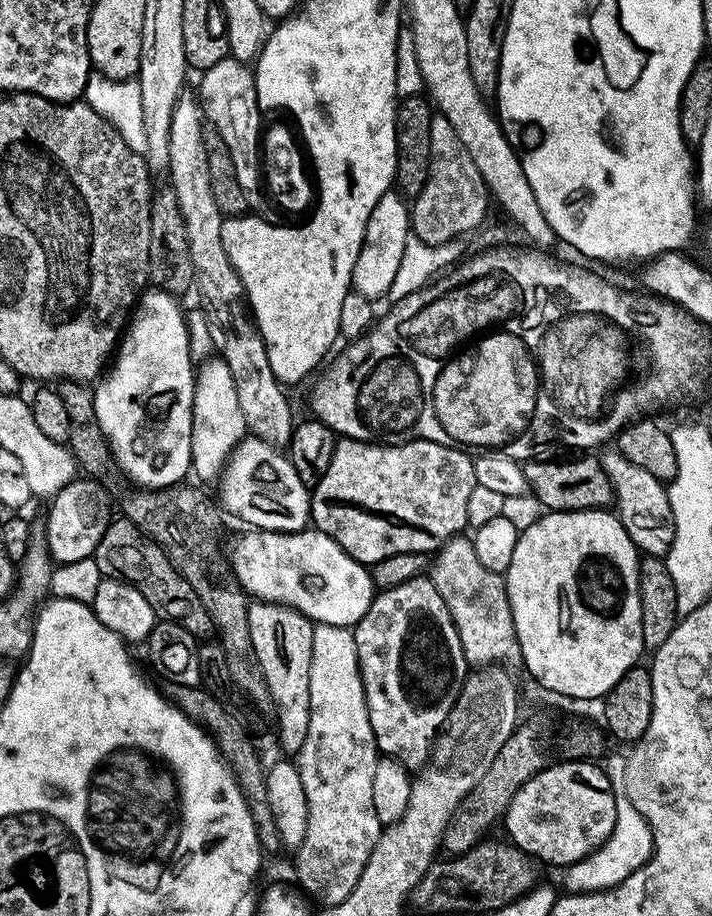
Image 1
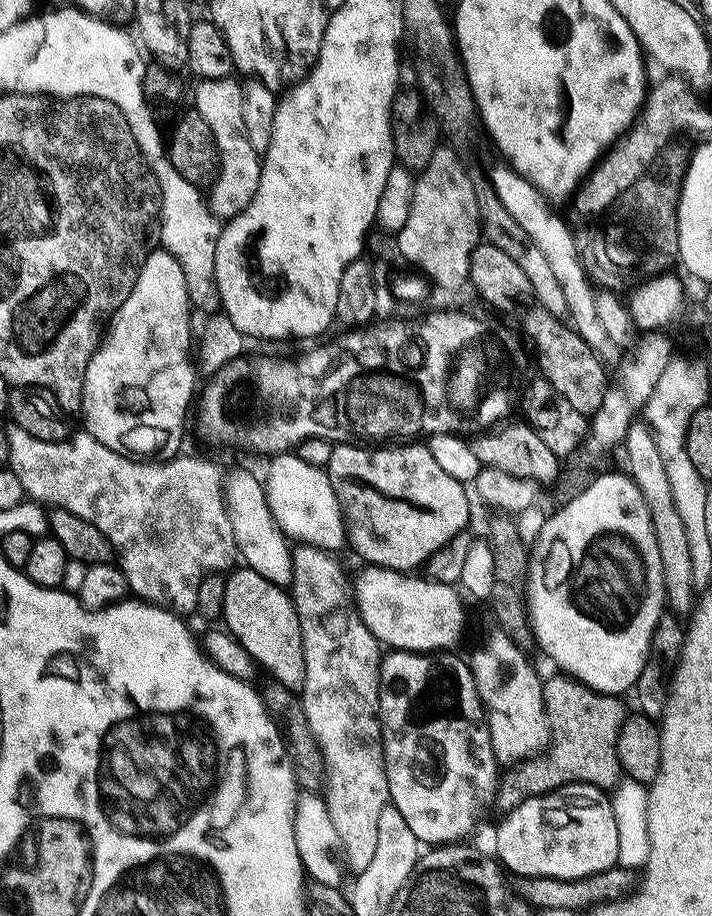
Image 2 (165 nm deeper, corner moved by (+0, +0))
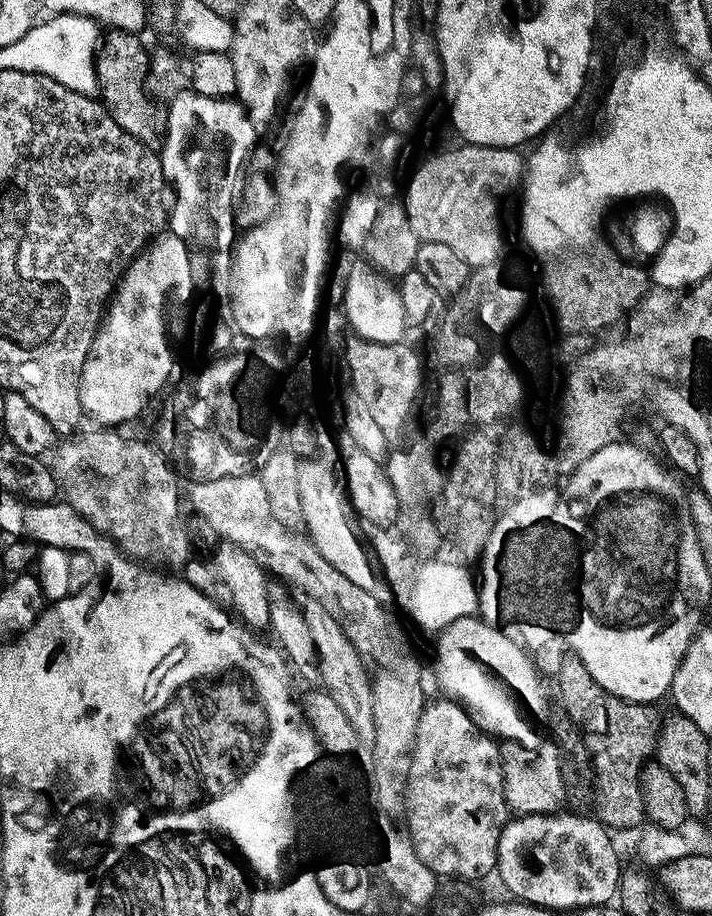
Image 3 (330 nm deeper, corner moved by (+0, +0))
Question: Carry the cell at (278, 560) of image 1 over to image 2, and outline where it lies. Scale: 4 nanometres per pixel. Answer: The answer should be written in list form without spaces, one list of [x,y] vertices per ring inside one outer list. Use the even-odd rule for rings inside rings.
[[[368,566],[363,570],[365,572],[357,578],[356,584],[354,580],[354,607],[366,622],[370,634],[374,634],[374,638],[385,649],[425,654],[444,654],[456,649],[454,647],[466,632],[466,608],[457,587],[439,584],[427,578],[419,580],[416,574],[389,572],[386,568]]]

